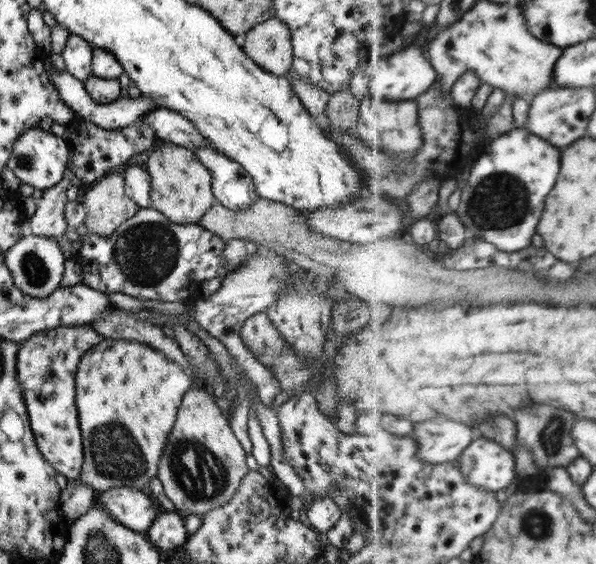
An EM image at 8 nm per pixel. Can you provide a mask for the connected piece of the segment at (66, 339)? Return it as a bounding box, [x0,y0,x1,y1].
[17,325,105,480]

